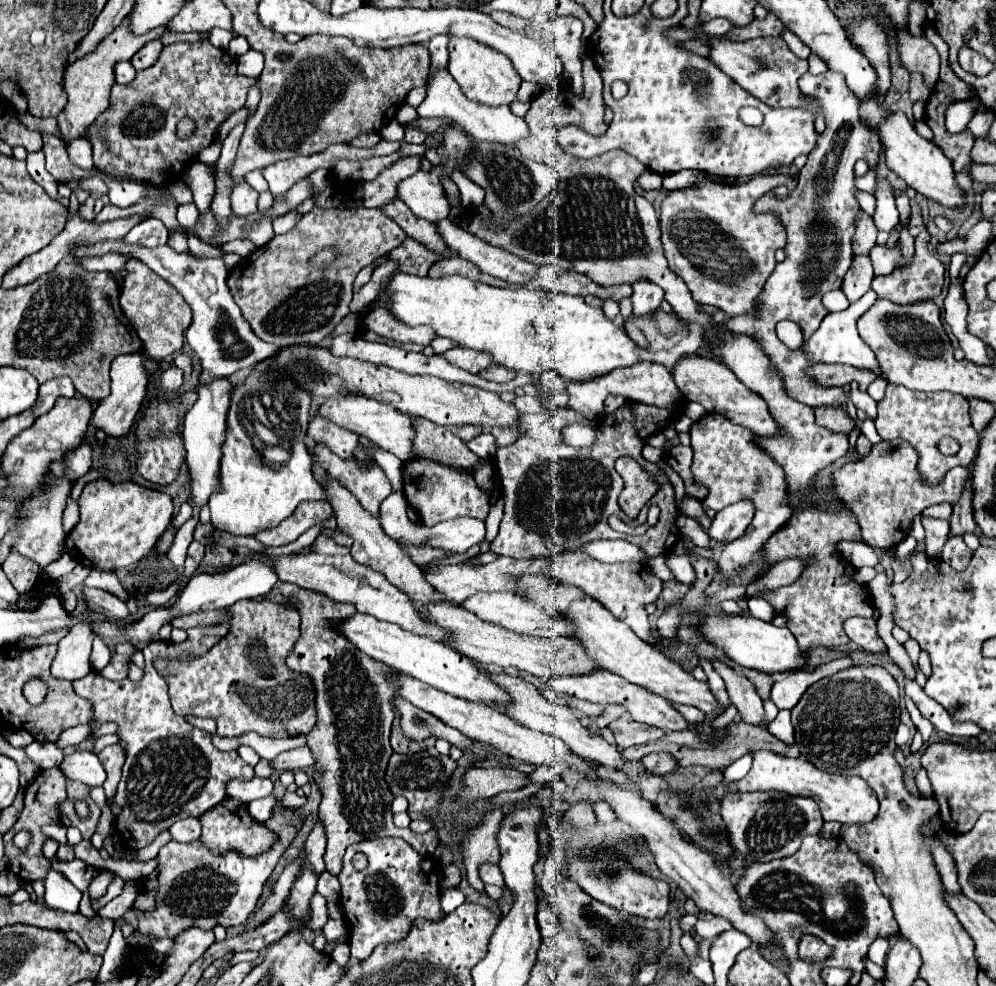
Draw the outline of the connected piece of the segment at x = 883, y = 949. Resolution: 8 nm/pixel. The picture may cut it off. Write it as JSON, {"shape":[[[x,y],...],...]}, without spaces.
{"shape":[[[877,938],[877,940],[871,944],[871,948],[869,948],[869,960],[883,968],[883,966],[885,966],[887,950],[889,950],[889,942],[887,942],[885,938]]]}

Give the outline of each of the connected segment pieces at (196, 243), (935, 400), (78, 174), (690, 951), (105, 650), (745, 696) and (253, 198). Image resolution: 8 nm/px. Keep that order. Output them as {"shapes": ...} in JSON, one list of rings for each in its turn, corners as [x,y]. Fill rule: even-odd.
{"shapes":[[[[197,236],[188,237],[188,249],[193,255],[199,257],[216,258],[224,255],[224,252],[220,251],[219,248],[213,248],[212,246],[207,245],[197,238]]],[[[887,384],[885,398],[877,404],[879,414],[875,420],[877,432],[883,440],[893,440],[893,436],[907,440],[919,454],[919,472],[925,482],[937,484],[945,472],[955,466],[969,466],[977,452],[977,432],[971,426],[969,418],[969,400],[953,392],[913,392],[903,386]],[[943,436],[951,436],[961,444],[961,450],[955,456],[943,456],[937,450],[937,442]]],[[[43,134],[43,152],[45,152],[46,169],[48,172],[51,172],[51,176],[53,176],[55,180],[69,182],[69,180],[73,180],[74,178],[90,178],[94,175],[93,171],[99,171],[116,180],[130,181],[129,178],[122,178],[110,174],[104,170],[98,169],[96,166],[94,166],[92,170],[81,169],[69,160],[63,140],[59,140],[57,136],[51,136],[51,134]]],[[[683,933],[680,944],[684,950],[685,955],[690,959],[691,957],[698,956],[698,944],[691,937],[689,933]]],[[[93,642],[93,652],[91,652],[91,664],[93,664],[93,670],[103,670],[111,660],[111,652],[109,652],[109,646],[105,642]]],[[[715,658],[711,662],[713,662],[715,672],[725,680],[731,704],[739,710],[741,718],[747,724],[759,724],[763,720],[765,710],[763,710],[763,700],[757,694],[753,682],[747,676],[743,676],[743,672],[737,672]]],[[[237,182],[231,192],[231,208],[239,216],[251,214],[257,210],[257,198],[259,194],[247,182]]]]}

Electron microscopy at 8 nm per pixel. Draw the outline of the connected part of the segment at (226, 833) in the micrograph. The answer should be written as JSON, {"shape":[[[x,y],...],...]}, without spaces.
{"shape":[[[233,798],[223,800],[215,808],[211,808],[207,814],[203,814],[201,824],[203,824],[201,840],[211,850],[217,850],[217,852],[227,852],[231,848],[239,848],[247,856],[257,856],[259,852],[265,852],[275,840],[275,836],[271,836],[271,832],[267,832],[267,828],[261,822],[255,822],[249,816],[245,804],[241,804],[239,800],[233,800]]]}

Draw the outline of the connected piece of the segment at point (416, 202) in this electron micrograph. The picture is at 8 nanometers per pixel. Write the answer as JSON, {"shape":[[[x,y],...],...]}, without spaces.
{"shape":[[[433,166],[431,172],[417,172],[399,184],[399,200],[403,200],[415,216],[431,222],[445,220],[451,210],[439,176],[447,176],[447,172]]]}

